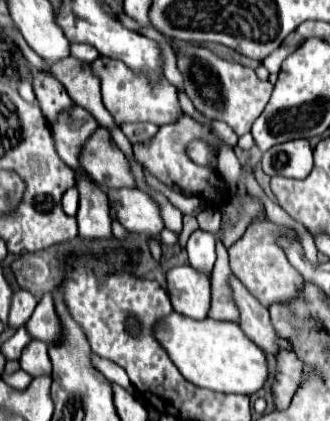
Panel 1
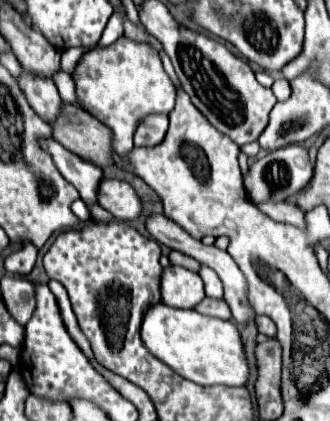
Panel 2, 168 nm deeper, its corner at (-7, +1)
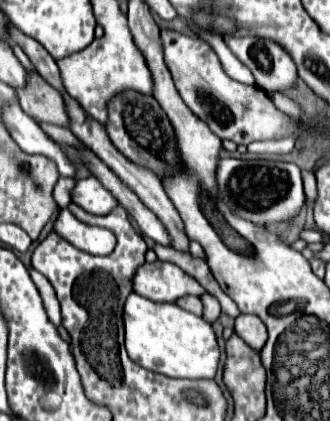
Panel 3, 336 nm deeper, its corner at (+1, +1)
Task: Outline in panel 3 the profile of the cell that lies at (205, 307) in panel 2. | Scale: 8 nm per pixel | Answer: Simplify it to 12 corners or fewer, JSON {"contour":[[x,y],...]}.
{"contour":[[182,296],[176,304],[184,310],[202,316],[198,296]]}

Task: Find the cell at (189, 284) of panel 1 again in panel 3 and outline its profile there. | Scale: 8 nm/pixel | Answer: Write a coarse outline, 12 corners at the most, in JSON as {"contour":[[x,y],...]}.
{"contour":[[162,260],[142,264],[136,294],[174,302],[206,290],[182,268]]}

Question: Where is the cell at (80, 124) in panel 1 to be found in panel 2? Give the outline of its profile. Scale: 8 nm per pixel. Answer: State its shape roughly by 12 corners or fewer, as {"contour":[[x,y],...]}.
{"contour":[[22,74],[20,88],[40,118],[52,124],[62,112],[56,84]]}

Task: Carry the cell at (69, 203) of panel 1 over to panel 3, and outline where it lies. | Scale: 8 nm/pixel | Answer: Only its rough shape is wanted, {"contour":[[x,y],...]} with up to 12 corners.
{"contour":[[60,210],[54,232],[78,250],[108,254],[116,246],[110,230],[76,220]]}

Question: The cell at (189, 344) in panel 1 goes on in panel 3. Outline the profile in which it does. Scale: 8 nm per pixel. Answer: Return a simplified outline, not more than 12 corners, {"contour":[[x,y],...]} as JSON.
{"contour":[[136,292],[126,352],[168,378],[214,378],[220,348],[204,318]]}

